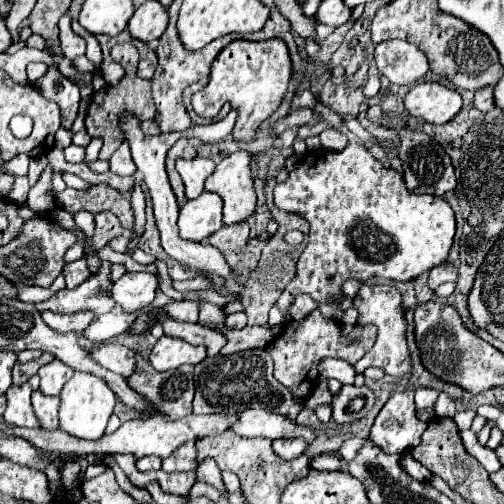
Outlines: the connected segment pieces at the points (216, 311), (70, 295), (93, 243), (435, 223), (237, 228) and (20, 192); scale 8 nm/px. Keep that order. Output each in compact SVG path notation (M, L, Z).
M201 302L201 314L199 314L199 316L201 316L201 322L203 322L203 324L215 324L215 326L219 326L221 330L227 328L227 326L225 326L225 314L223 314L223 310L221 310L219 306Z
M101 260L97 272L91 272L85 282L81 282L73 290L65 288L57 292L57 296L45 300L41 308L59 314L93 312L95 316L101 316L105 312L111 312L115 306L115 300L111 300L111 288L113 288L111 262Z
M99 212L99 214L95 214L95 236L91 236L91 240L87 240L87 236L83 234L83 244L85 244L85 248L99 250L111 238L121 236L121 234L123 234L123 226L113 216L113 212Z
M349 142L347 148L341 152L329 152L325 148L307 152L301 158L299 168L293 170L285 182L277 184L273 194L275 194L275 204L281 210L305 216L311 226L309 244L297 260L297 272L291 284L287 284L287 288L277 300L277 308L283 314L283 324L293 320L289 310L299 294L309 294L317 302L319 312L327 316L327 320L341 322L343 318L341 300L327 300L327 298L331 296L341 298L345 280L349 278L367 280L379 276L397 282L407 282L443 264L453 246L455 214L449 202L445 198L431 194L411 194L405 188L403 176L395 168L385 168L377 158L373 158L373 154L363 144L357 142Z
M243 220L243 222L223 226L215 234L211 234L207 238L207 242L211 242L213 246L217 246L223 252L237 252L237 250L243 250L247 246L249 232L251 232L251 226L247 220Z
M27 176L15 178L15 188L9 192L9 198L17 200L17 202L25 202L27 194L29 194L29 180L27 180Z

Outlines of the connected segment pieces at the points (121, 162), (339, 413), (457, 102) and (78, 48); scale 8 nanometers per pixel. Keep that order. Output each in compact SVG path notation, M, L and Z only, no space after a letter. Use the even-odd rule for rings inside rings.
M127 140L115 150L115 154L109 160L109 170L119 176L133 176L135 174L135 162L131 160L131 152L127 148Z
M345 384L333 396L333 420L337 424L347 424L357 418L363 418L375 404L375 392L367 386Z
M421 82L403 98L407 114L431 124L445 124L461 110L461 94L439 82Z
M65 14L59 22L59 38L61 38L61 46L63 46L63 54L69 60L75 60L79 56L85 56L85 40L81 36L77 36L71 28L71 18Z

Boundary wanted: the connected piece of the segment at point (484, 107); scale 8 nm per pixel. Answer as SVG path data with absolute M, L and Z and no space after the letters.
M493 86L481 88L475 92L475 108L481 112L489 112L495 108L495 98L493 98Z

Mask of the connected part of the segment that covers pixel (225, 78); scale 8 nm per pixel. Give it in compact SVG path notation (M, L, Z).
M271 38L271 40L263 40L263 42L251 42L251 40L233 40L227 48L223 48L223 52L219 52L219 56L213 60L211 64L211 74L209 74L209 84L193 94L193 110L197 112L197 116L201 118L211 118L211 114L219 114L221 106L225 102L229 102L235 110L237 110L237 126L233 132L233 138L237 142L253 142L257 138L257 134L261 132L261 124L281 106L289 82L293 78L293 64L291 64L291 56L289 56L289 48L281 38Z

